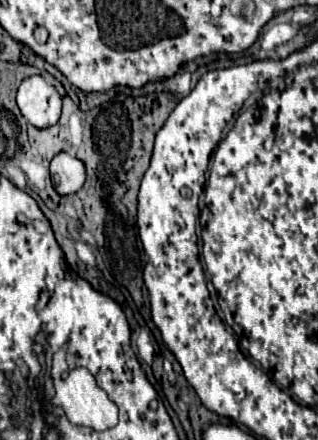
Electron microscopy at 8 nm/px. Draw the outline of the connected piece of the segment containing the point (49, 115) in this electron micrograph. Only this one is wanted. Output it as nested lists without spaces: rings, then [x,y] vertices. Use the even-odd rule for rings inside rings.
[[[33,75],[21,83],[17,91],[17,105],[21,115],[37,129],[55,125],[61,115],[59,93],[39,75]]]

